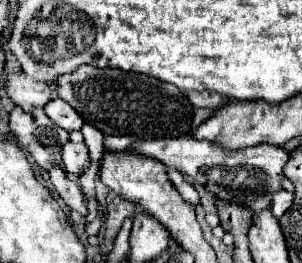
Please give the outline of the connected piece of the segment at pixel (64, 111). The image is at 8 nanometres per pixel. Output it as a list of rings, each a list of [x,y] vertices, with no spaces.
[[[55,98],[45,106],[45,114],[57,122],[57,126],[65,128],[67,132],[75,132],[81,130],[83,126],[83,118],[77,114],[77,110],[73,110],[73,106],[69,106],[65,100]]]

